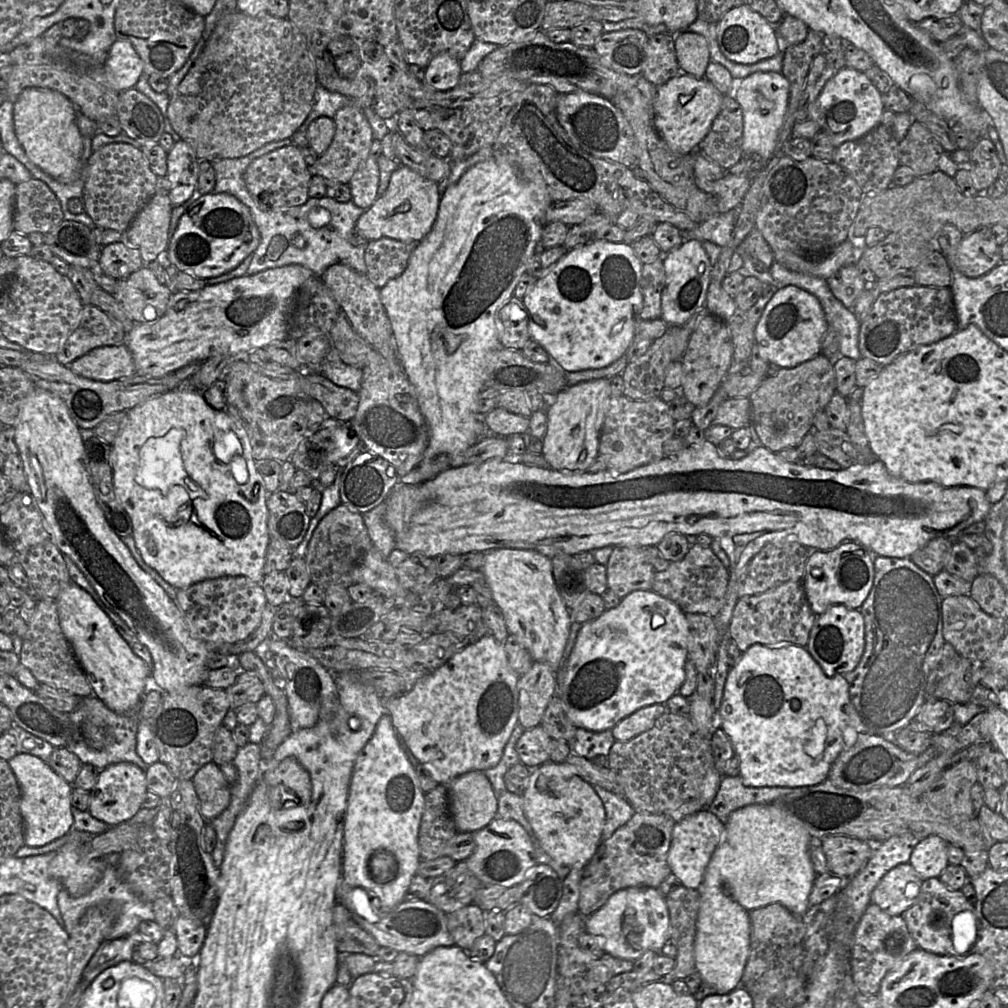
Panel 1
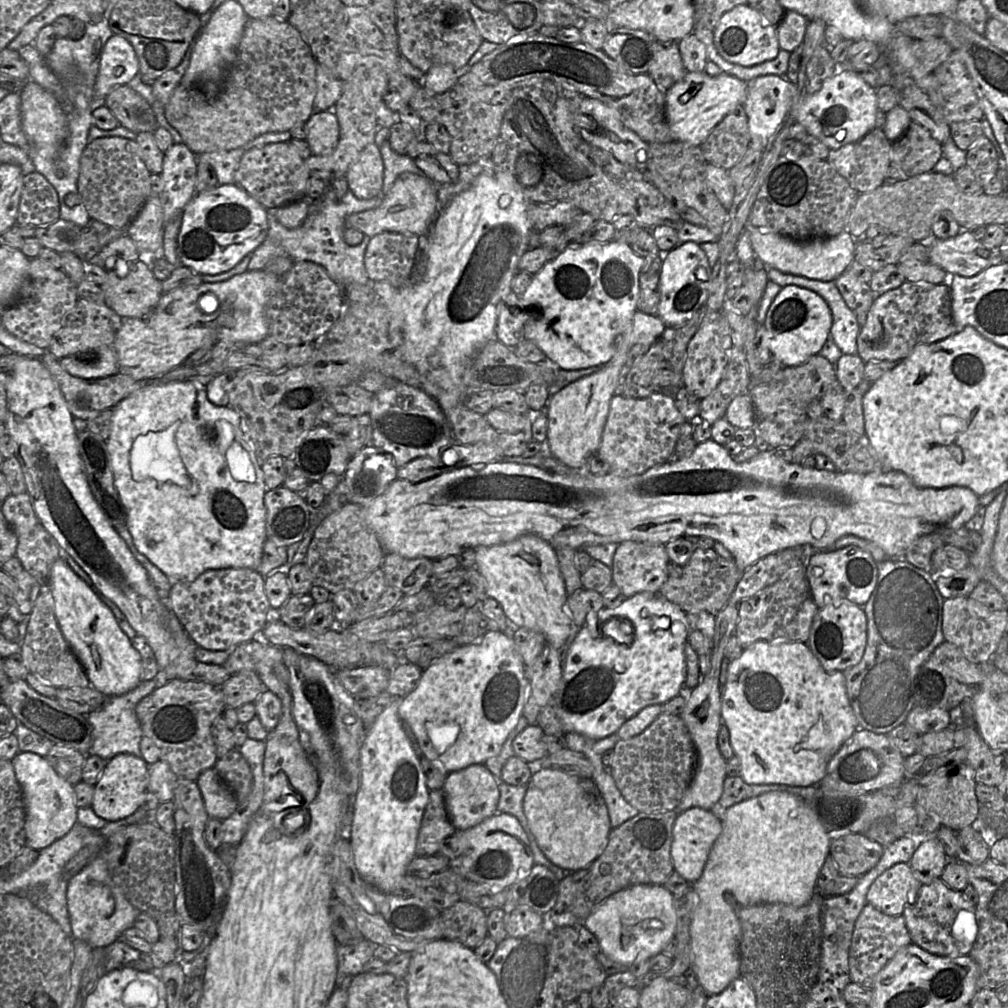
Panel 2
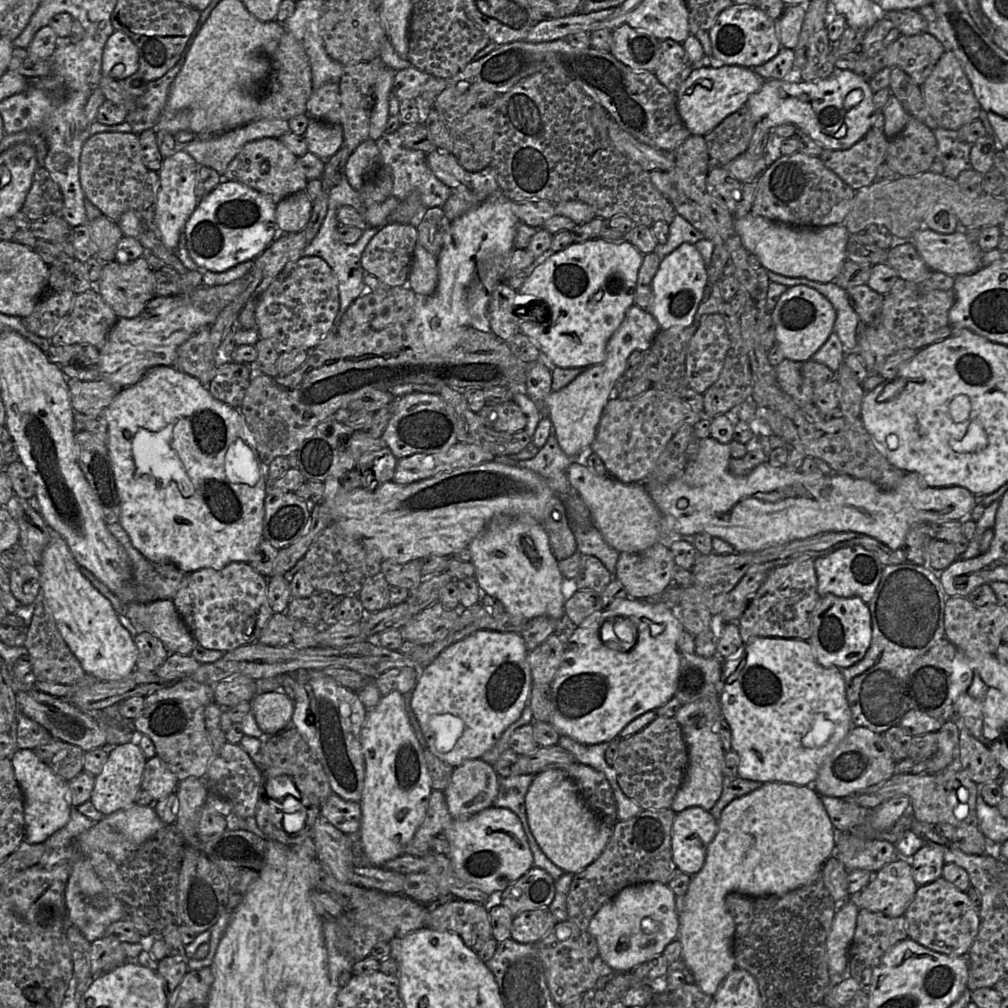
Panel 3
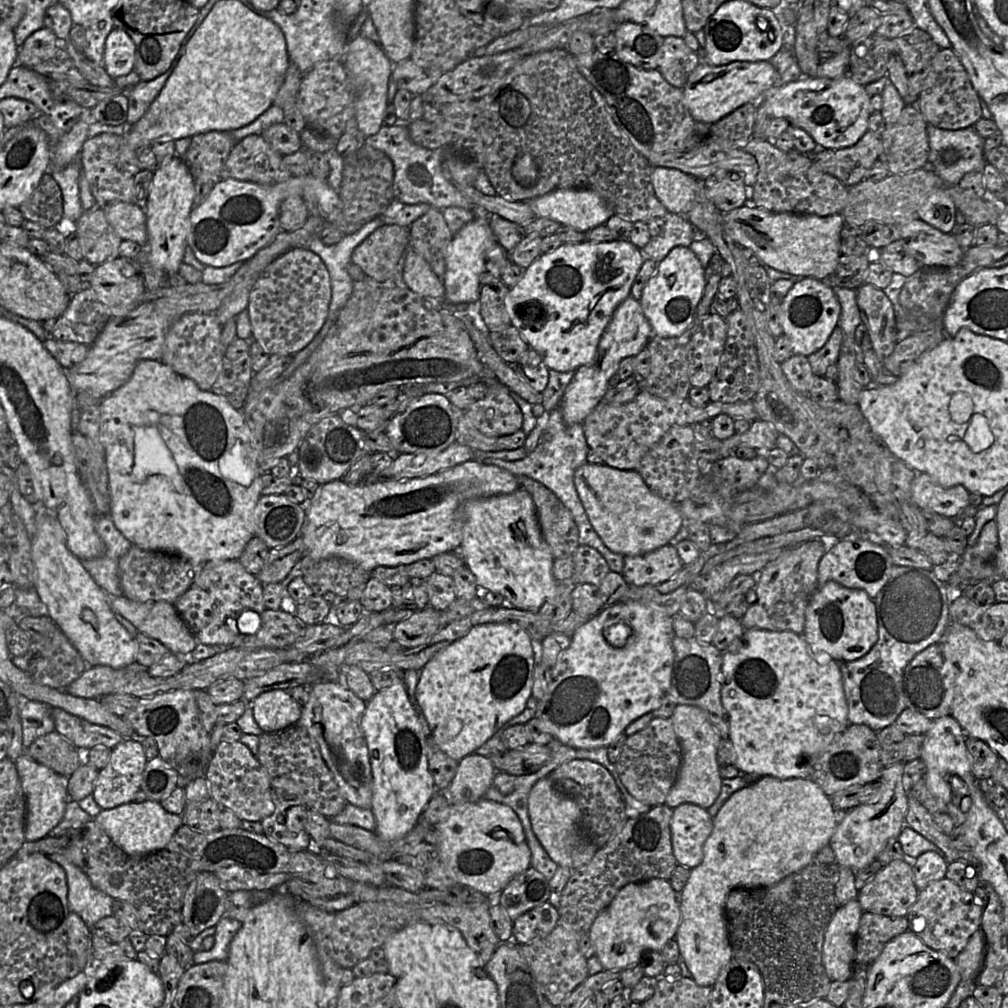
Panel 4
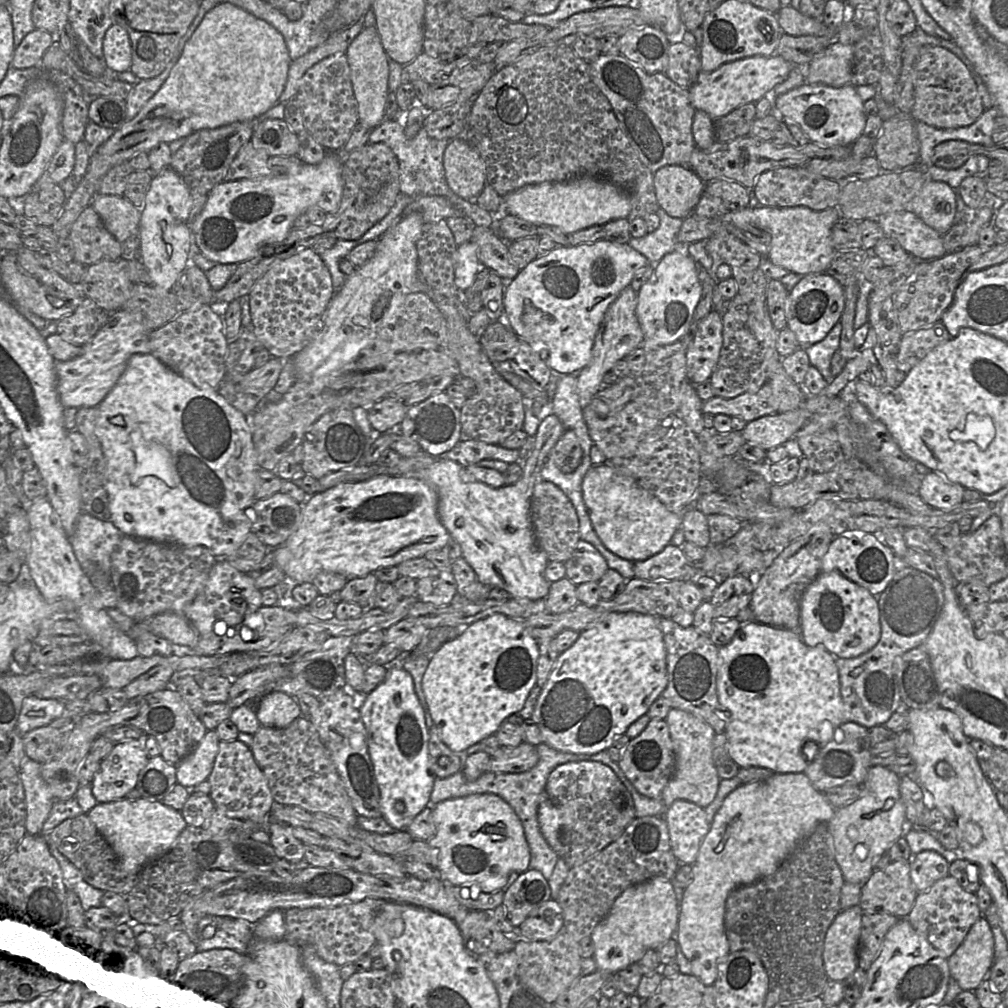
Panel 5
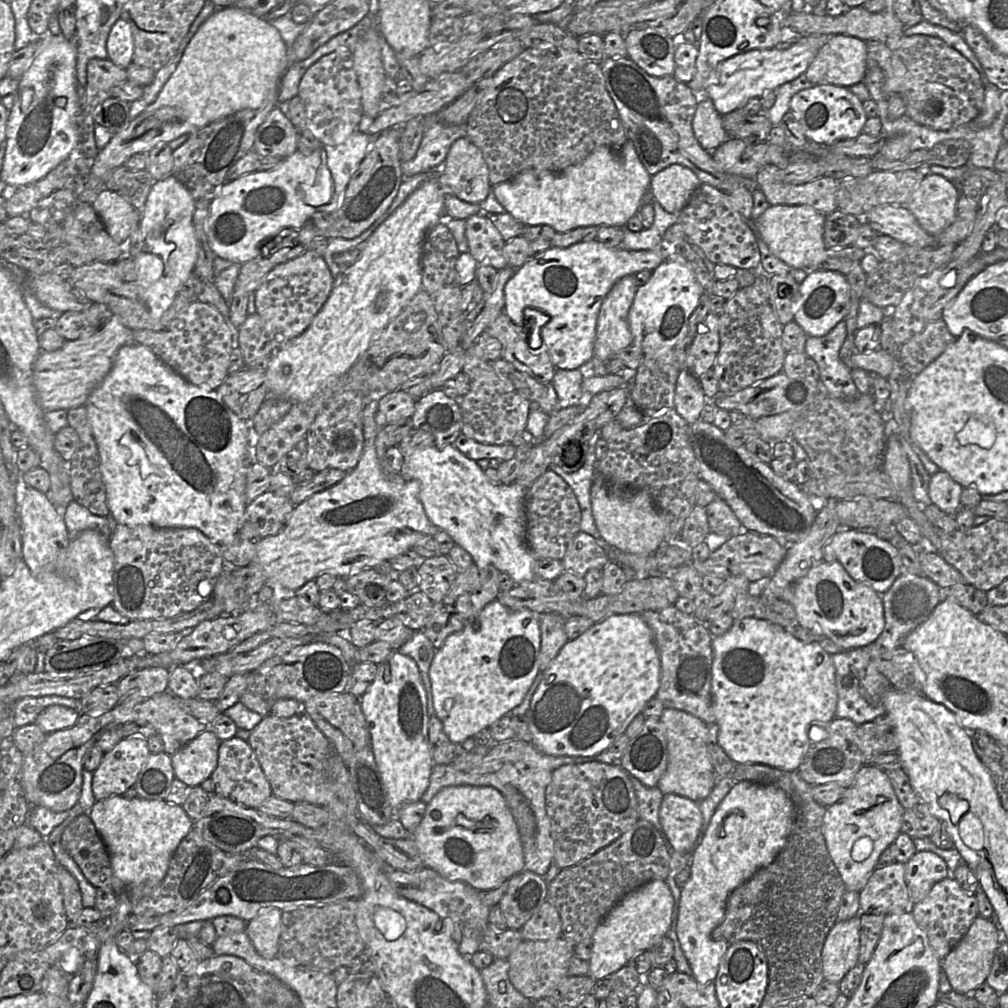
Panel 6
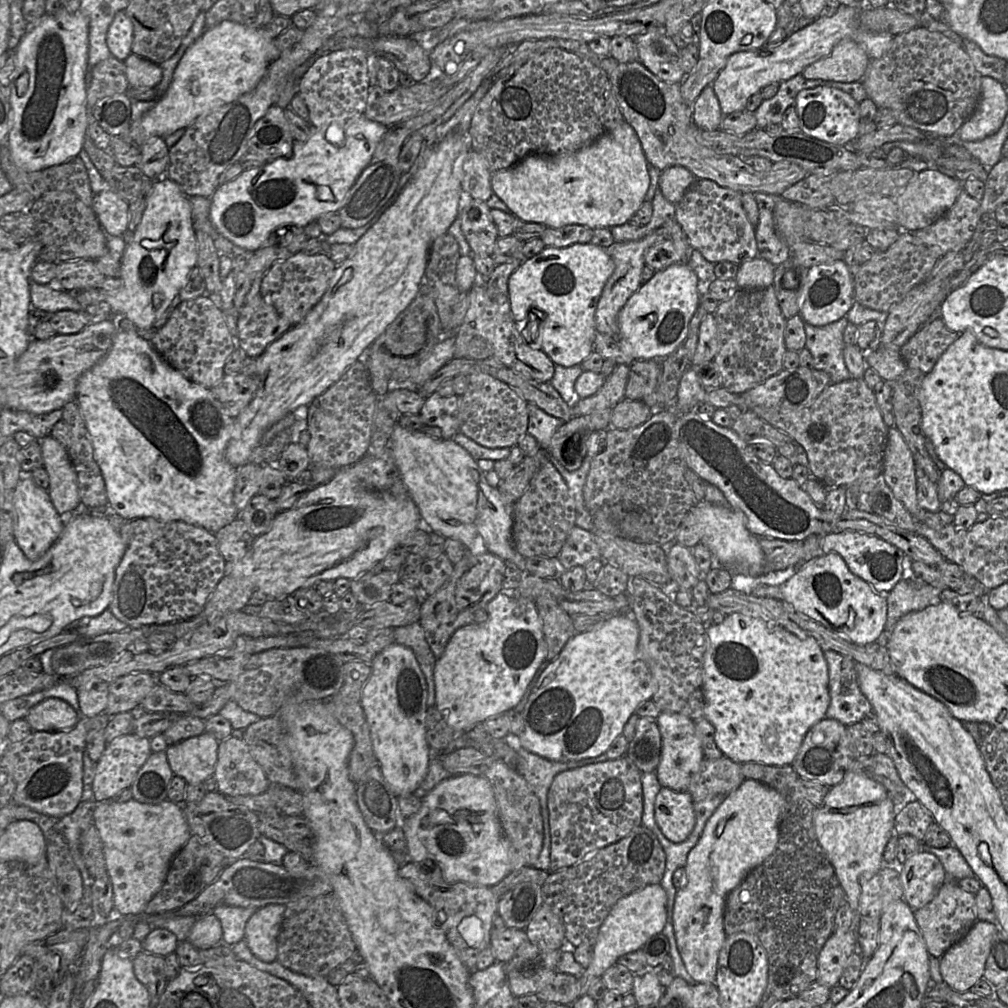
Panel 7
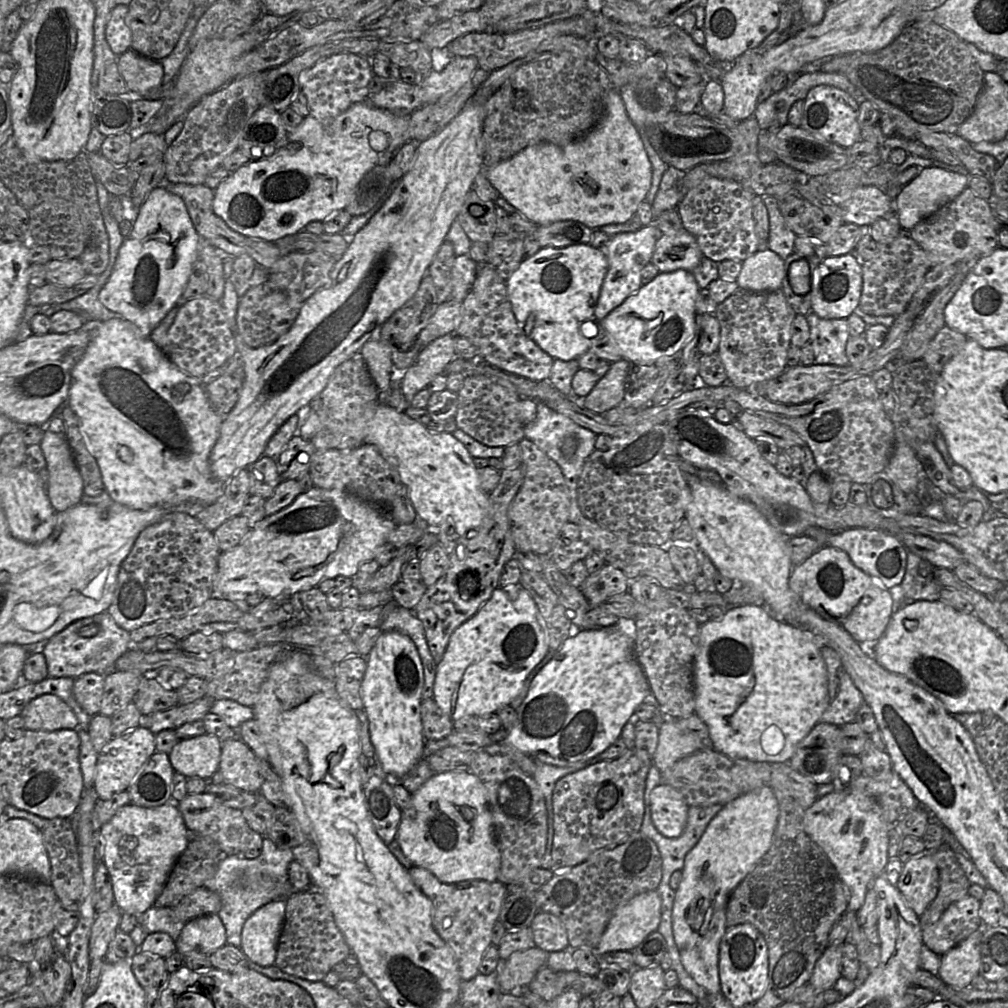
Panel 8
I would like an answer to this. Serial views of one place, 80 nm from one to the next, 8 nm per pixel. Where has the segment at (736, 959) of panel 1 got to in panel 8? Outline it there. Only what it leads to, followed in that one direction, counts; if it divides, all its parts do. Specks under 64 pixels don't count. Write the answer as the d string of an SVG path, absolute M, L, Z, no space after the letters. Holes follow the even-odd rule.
M761 787L723 805L709 822L698 843L687 853L682 869L682 881L676 890L672 910L672 931L689 975L709 994L721 992L719 979L719 948L726 932L726 906L734 889L753 871L770 849L779 817L777 798L770 787Z

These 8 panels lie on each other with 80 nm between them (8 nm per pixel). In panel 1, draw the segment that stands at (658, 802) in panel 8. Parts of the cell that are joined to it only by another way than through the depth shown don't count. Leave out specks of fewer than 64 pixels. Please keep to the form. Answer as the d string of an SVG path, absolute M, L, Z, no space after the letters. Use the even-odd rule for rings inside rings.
M708 808L687 815L674 825L668 862L672 874L677 876L683 886L692 889L700 887L709 861L721 843L724 833L725 824L716 815L712 814Z

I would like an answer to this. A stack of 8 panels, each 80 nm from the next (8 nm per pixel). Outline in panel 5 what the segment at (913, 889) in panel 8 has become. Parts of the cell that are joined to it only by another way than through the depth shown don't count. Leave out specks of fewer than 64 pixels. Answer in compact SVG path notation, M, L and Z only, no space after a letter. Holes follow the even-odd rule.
M924 850L912 855L910 877L918 893L929 889L936 881L949 875L949 863L938 852Z

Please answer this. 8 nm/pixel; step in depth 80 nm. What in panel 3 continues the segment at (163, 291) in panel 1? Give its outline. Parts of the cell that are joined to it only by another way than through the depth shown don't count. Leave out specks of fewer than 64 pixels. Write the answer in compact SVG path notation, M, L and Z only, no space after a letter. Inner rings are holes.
M144 257L125 263L113 260L103 265L101 277L94 283L94 288L118 318L134 318L141 314L146 304L156 296L154 270Z

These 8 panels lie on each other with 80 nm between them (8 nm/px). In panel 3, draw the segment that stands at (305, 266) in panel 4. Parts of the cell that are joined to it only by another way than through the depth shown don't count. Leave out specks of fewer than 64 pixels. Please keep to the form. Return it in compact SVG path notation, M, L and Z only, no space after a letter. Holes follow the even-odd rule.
M301 256L277 275L269 287L257 298L255 318L260 338L269 340L279 352L297 348L311 350L330 331L339 311L337 279L328 264L317 256Z

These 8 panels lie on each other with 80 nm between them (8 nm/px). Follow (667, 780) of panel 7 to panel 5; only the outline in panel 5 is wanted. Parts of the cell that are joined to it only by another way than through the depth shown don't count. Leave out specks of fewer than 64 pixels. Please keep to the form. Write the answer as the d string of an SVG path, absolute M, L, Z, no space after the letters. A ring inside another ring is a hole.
M671 708L665 720L674 746L675 770L662 791L661 800L666 807L675 800L686 800L704 809L714 800L720 782L712 758L712 743L716 733L704 720L680 709Z

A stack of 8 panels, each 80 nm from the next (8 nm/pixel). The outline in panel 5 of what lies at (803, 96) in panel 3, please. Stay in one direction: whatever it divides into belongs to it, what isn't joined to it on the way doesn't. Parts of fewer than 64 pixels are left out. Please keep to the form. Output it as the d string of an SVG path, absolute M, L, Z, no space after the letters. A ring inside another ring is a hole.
M808 82L779 95L770 115L774 115L780 121L783 118L794 121L811 142L823 146L852 145L863 135L868 117L864 110L864 101L851 83L832 87Z

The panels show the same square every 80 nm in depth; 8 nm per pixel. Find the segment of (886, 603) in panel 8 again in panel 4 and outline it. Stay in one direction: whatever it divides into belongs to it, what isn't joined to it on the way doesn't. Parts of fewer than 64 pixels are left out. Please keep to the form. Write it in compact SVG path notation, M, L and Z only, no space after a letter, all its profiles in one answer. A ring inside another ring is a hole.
M828 581L813 594L805 614L802 634L813 658L821 665L832 660L854 661L869 652L878 639L878 622L874 599L862 589L851 589Z

